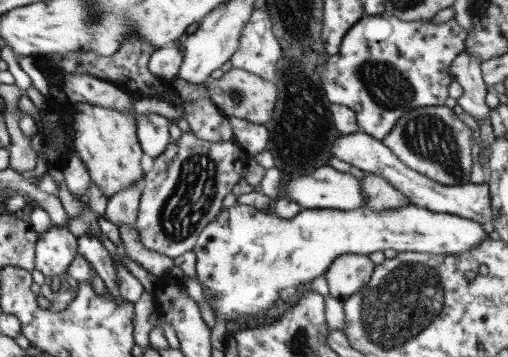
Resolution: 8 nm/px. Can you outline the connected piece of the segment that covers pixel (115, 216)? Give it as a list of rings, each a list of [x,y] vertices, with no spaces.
[[[139,183],[129,186],[125,190],[119,190],[117,194],[108,199],[106,212],[104,213],[105,218],[115,224],[115,226],[127,224],[127,226],[135,228],[141,196],[142,185]]]

